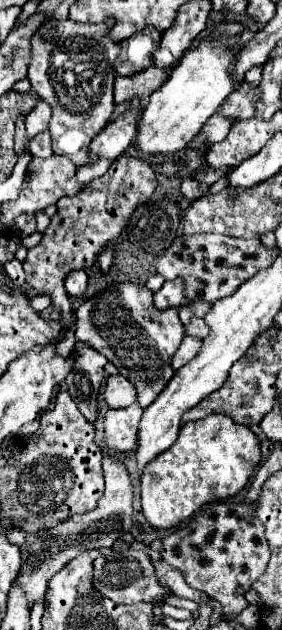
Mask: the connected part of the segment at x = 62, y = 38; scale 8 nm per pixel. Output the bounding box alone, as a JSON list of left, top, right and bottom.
[28,18,120,166]

